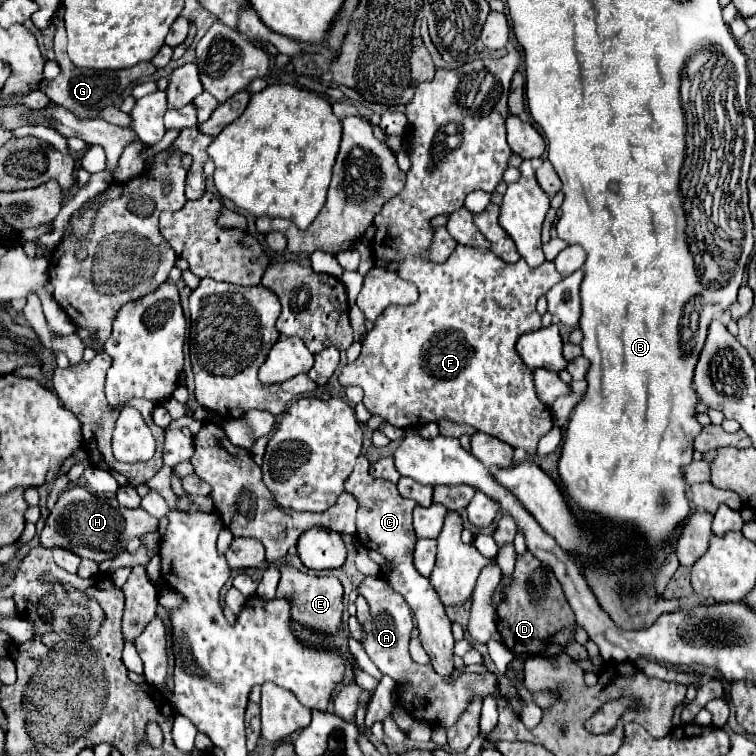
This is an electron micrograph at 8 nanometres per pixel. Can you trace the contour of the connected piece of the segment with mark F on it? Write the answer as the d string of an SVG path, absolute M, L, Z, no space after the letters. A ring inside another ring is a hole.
M512 50L498 60L474 60L454 70L436 70L434 80L416 86L412 102L406 104L406 118L414 134L414 146L410 150L412 166L400 196L388 200L374 218L376 236L372 240L372 254L374 258L398 260L398 276L412 280L418 286L420 298L412 306L388 308L374 322L374 328L362 342L360 356L340 370L338 382L342 388L360 386L364 390L362 404L394 426L422 426L438 418L450 418L490 434L512 448L522 446L532 456L536 454L538 440L548 434L554 424L550 410L536 396L532 370L520 360L514 346L522 334L542 326L536 300L560 282L562 276L556 272L554 262L544 262L538 268L530 268L524 260L508 264L490 250L468 246L458 246L444 264L432 264L418 256L424 250L424 228L432 228L432 216L460 210L470 192L494 192L498 182L502 182L508 158L512 156L504 128L508 118L506 100L510 80L520 60L522 54Z

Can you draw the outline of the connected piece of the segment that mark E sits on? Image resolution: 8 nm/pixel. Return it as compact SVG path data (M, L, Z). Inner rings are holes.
M292 566L280 568L280 582L276 598L286 598L292 602L292 618L300 624L308 624L316 630L322 630L326 634L334 634L340 630L340 618L342 618L342 584L334 576L308 576L298 572Z

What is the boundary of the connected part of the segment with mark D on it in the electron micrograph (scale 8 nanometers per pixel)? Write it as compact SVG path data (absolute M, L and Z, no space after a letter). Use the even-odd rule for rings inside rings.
M530 552L518 556L514 580L504 590L504 598L496 610L498 632L502 634L504 644L516 656L540 654L550 636L574 624L572 608L568 608L566 602L568 600L564 600L564 592L560 592L560 584L556 584L556 578L552 576L552 572L548 572L548 568L544 568L544 564L540 564L540 560L536 560Z

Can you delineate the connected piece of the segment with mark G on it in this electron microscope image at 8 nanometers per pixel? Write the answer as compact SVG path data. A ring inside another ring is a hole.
M56 18L54 20L54 26L56 26L54 52L56 52L56 60L58 60L58 66L60 66L60 74L54 80L44 78L38 84L38 90L42 90L50 98L50 102L68 108L70 112L74 112L80 118L96 118L96 112L100 108L106 108L106 106L116 104L120 100L122 92L132 82L138 82L140 78L152 76L156 72L156 66L152 62L140 62L140 64L136 64L132 68L126 68L126 70L104 70L104 72L76 68L76 66L72 66L72 62L66 56L66 30L64 30L64 22L60 18Z

